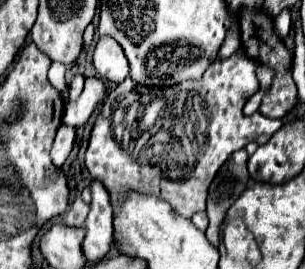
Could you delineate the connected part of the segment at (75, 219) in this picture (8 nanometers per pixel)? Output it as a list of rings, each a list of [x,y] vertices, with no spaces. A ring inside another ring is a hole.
[[[77,197],[77,199],[71,203],[69,211],[63,215],[61,221],[63,221],[63,225],[67,225],[67,227],[83,227],[87,213],[89,213],[89,205],[87,205],[81,197]]]

